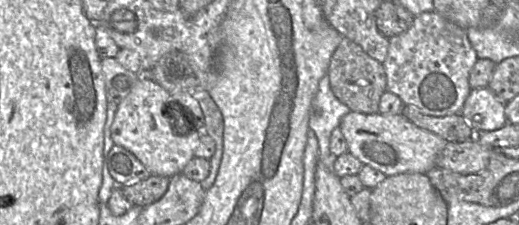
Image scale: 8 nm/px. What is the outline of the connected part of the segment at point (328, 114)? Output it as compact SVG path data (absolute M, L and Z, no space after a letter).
M326 74L319 82L318 91L313 99L309 129L312 130L319 144L319 161L323 166L333 171L337 156L330 151L332 131L340 124L341 119L351 110L341 103L330 88L329 77Z

